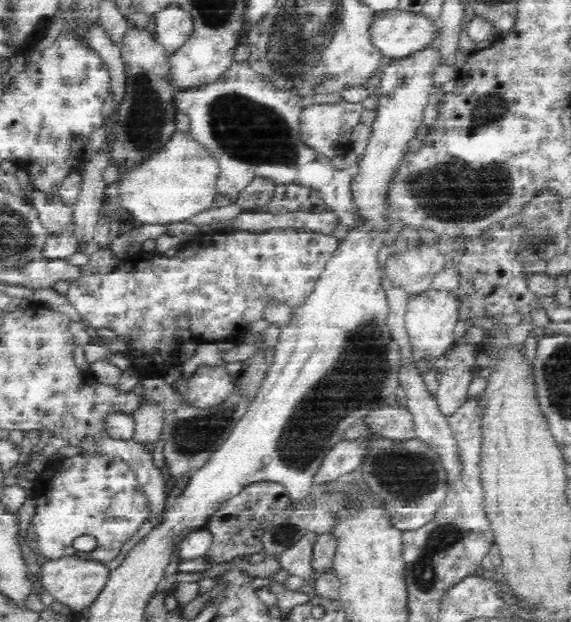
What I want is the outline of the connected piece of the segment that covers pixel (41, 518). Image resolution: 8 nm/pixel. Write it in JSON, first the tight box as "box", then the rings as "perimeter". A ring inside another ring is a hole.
{"box":[26,454,149,564],"perimeter":[[[77,454],[61,458],[59,467],[47,474],[47,478],[47,490],[37,497],[35,514],[26,530],[27,537],[37,543],[37,554],[47,558],[77,554],[105,564],[119,555],[123,545],[149,519],[149,497],[135,471],[119,457],[97,458],[90,462]],[[80,535],[95,537],[96,549],[77,551],[73,540]]]}

